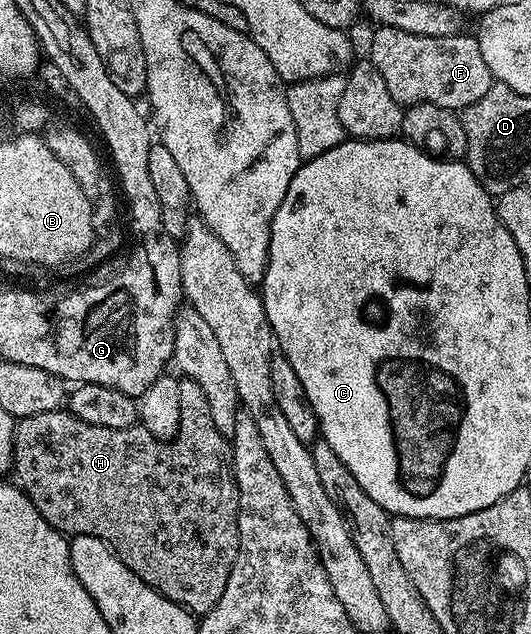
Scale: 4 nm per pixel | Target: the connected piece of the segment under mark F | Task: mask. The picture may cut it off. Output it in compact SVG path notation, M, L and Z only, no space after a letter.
M377 27L374 32L369 39L368 62L379 69L387 90L399 104L430 103L460 112L479 101L495 81L472 34L419 37L419 33L403 33L403 29L390 27Z

